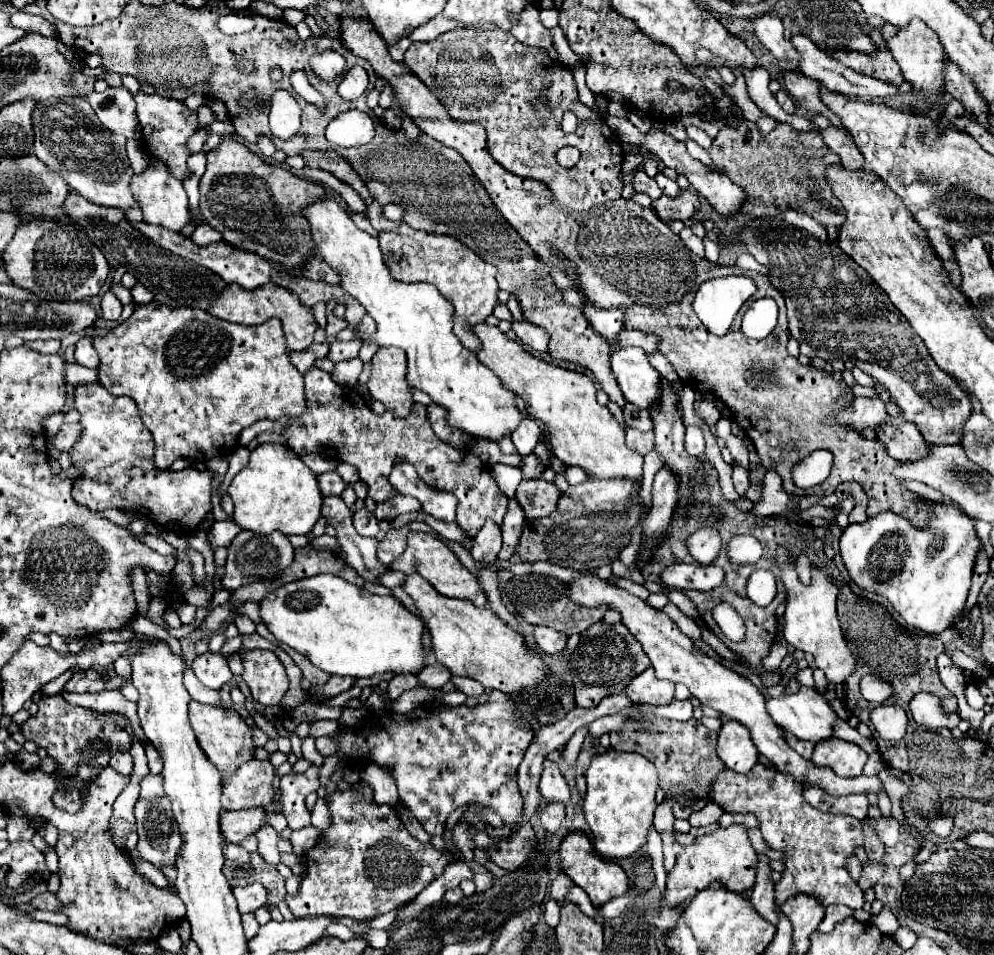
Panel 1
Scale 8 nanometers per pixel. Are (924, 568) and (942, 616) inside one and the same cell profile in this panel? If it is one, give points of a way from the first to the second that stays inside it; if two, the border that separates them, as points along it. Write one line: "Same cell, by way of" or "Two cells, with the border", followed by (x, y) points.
Same cell, by way of (943, 593)

